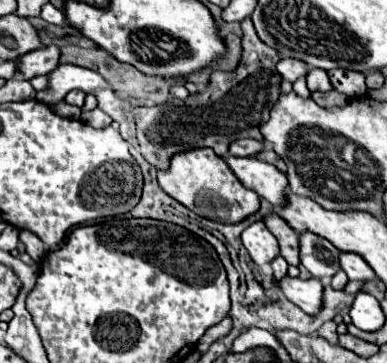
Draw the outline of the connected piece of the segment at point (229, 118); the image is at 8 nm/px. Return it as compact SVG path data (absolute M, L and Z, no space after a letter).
M243 22L243 58L233 72L213 72L205 92L189 96L187 100L171 98L165 106L135 106L131 110L137 126L139 152L155 168L169 164L169 154L191 146L211 146L225 158L227 146L237 138L263 140L259 126L271 116L271 108L281 96L281 74L275 64L281 60L279 52L259 40L253 22Z

